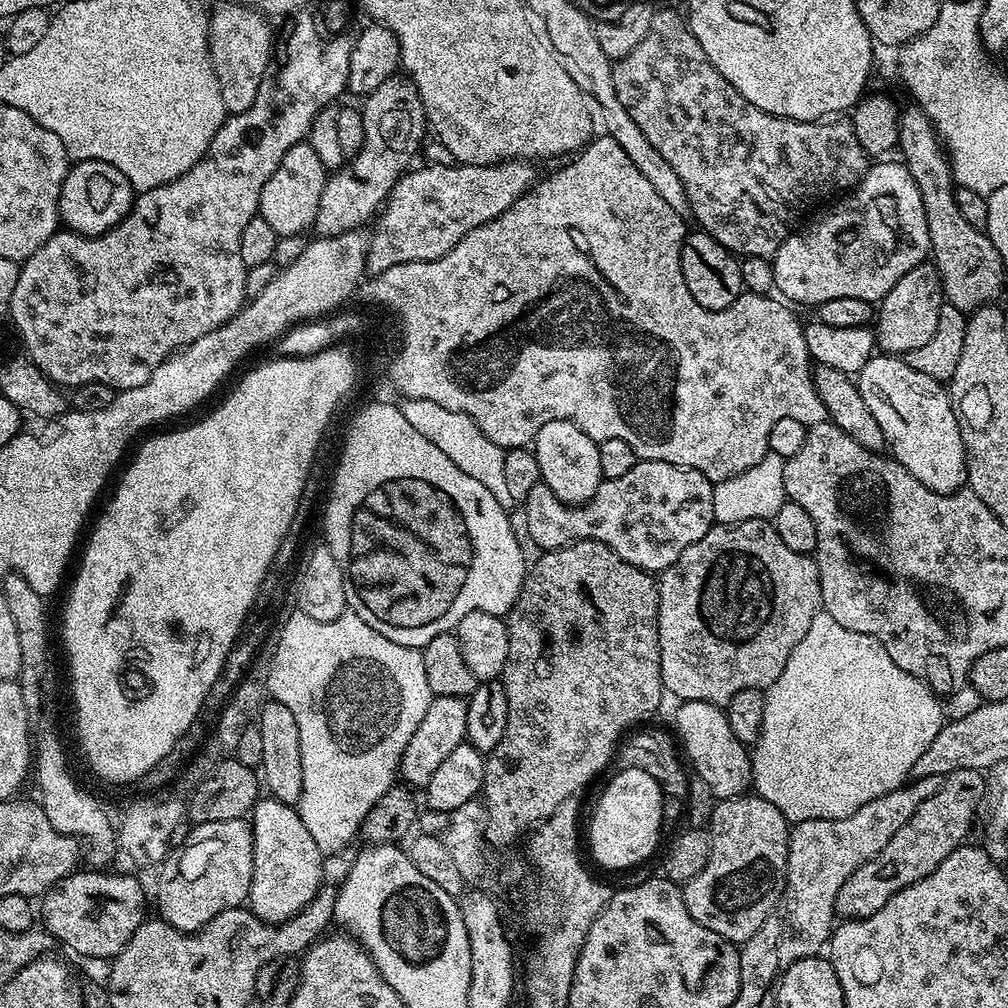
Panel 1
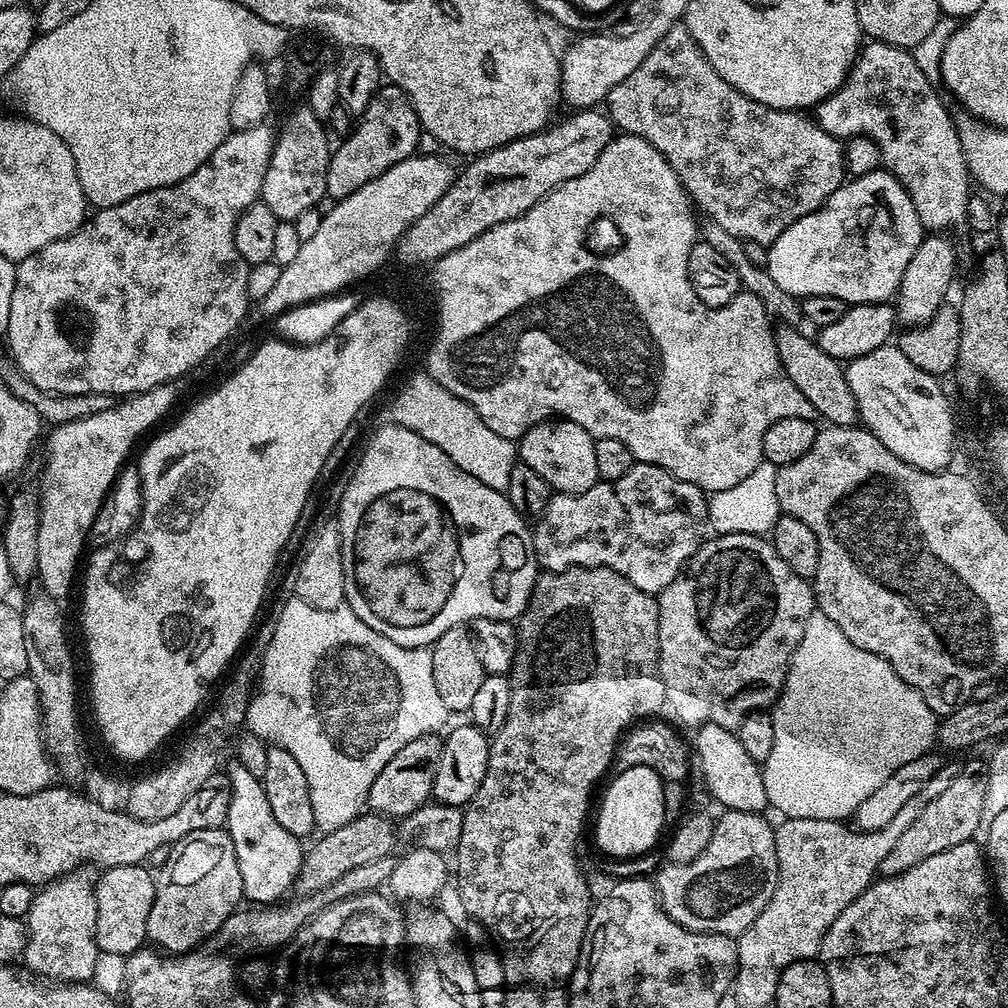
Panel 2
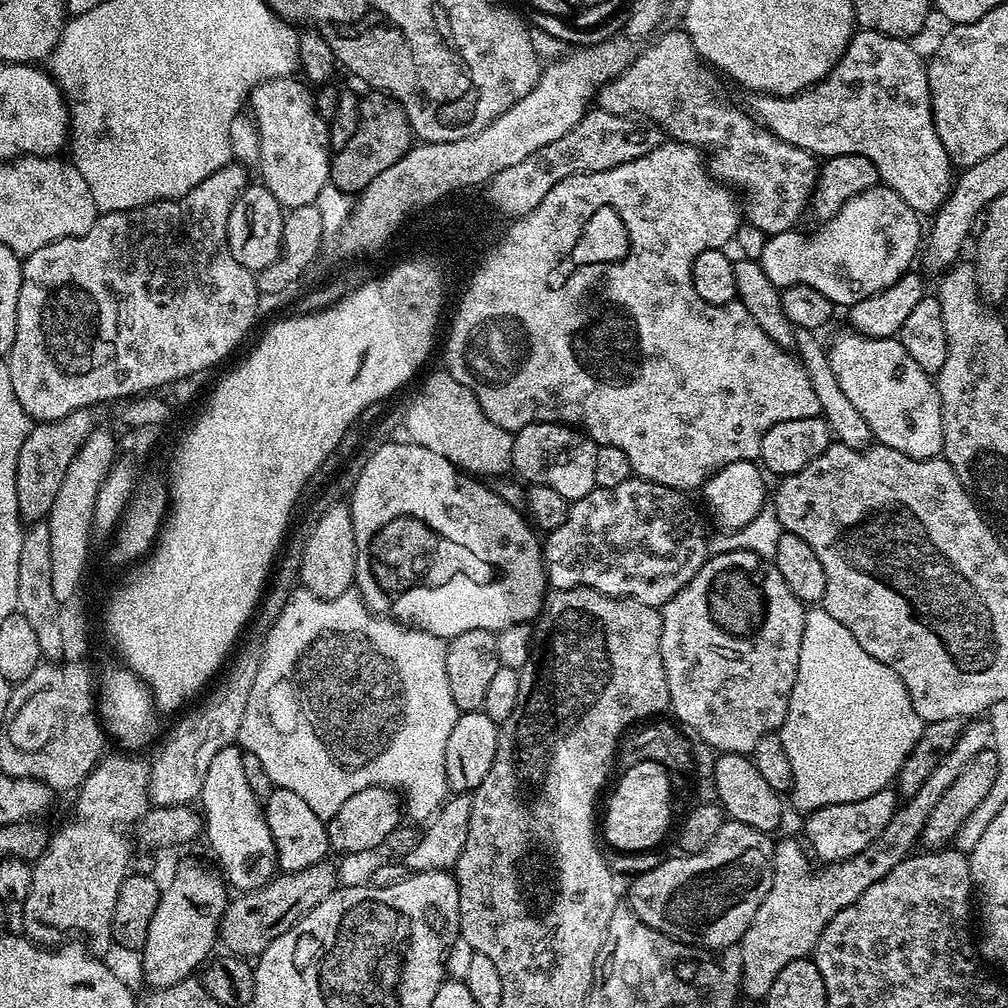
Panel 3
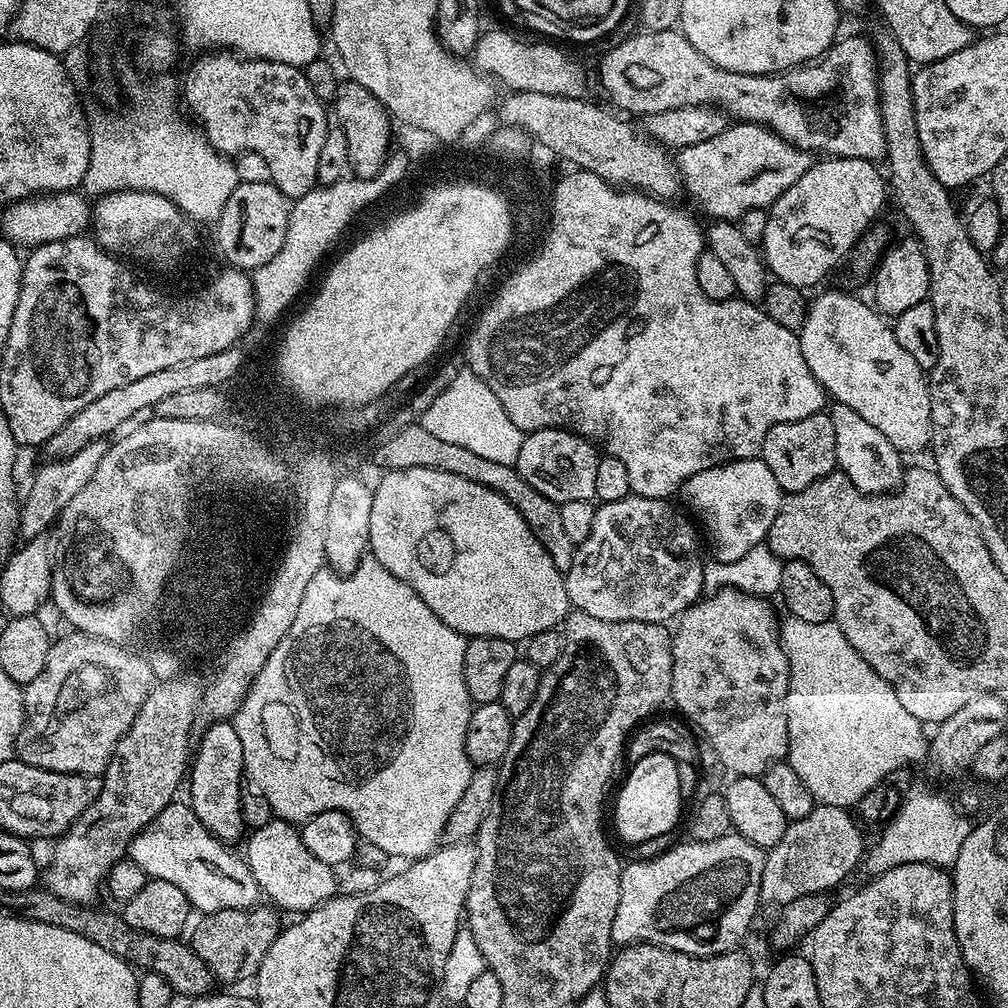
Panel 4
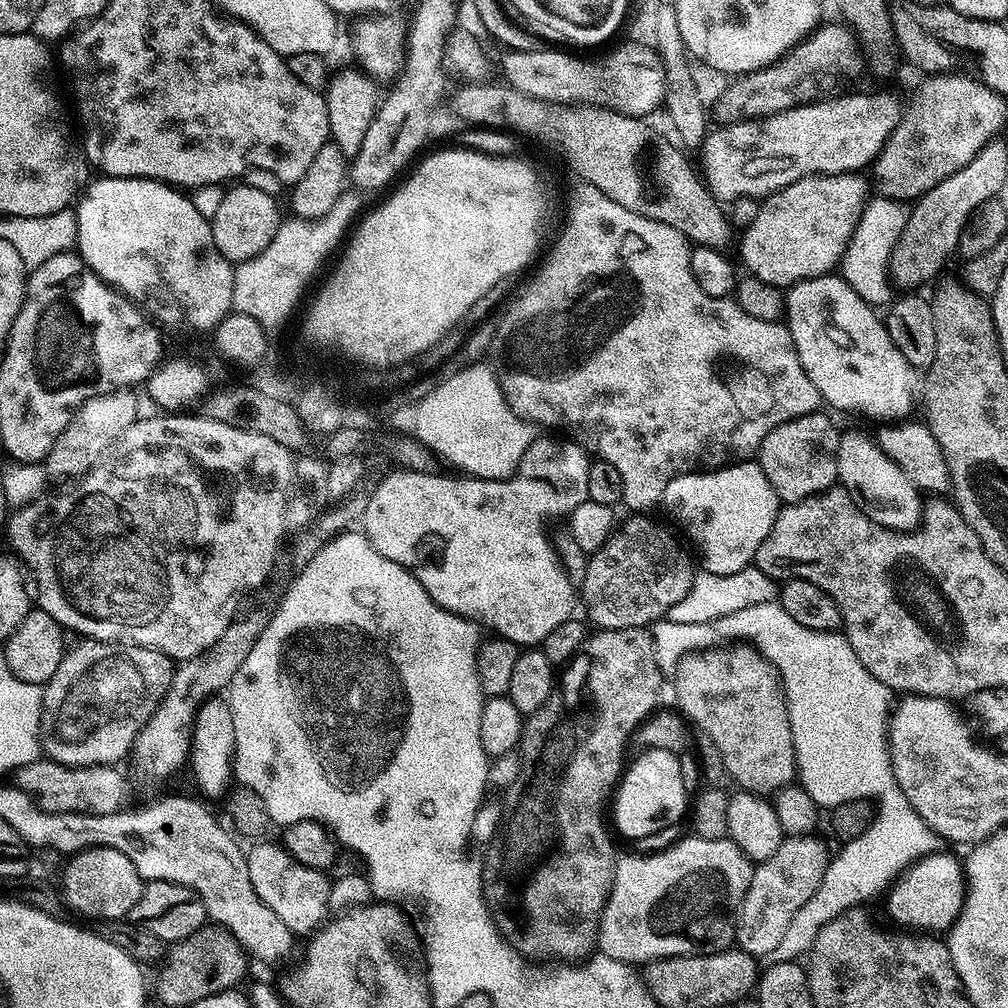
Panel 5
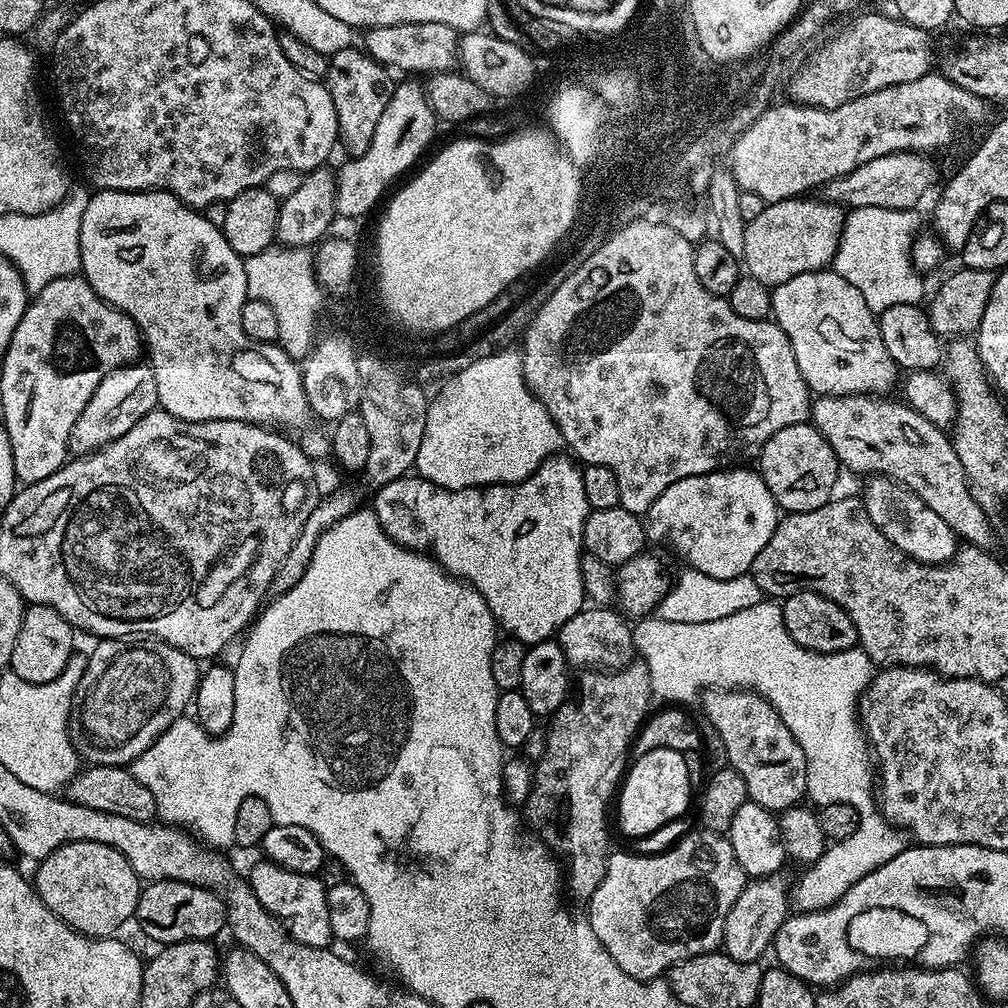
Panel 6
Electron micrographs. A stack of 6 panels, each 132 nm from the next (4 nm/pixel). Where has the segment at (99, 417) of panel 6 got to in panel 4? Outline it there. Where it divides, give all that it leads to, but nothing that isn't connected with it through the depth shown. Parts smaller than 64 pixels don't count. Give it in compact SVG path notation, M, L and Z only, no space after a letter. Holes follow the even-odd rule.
M107 439L94 440L82 446L82 450L78 450L69 456L49 459L48 464L44 464L32 476L32 485L28 488L28 493L23 493L22 503L20 506L20 519L18 521L18 532L21 537L32 540L39 532L44 532L55 525L57 519L62 514L62 510L70 502L70 498L74 498L74 494L78 494L78 490L82 490L82 486L86 486L86 482L90 482L90 478L94 478L94 470L98 470L98 462L102 462L102 458L108 452L109 441Z

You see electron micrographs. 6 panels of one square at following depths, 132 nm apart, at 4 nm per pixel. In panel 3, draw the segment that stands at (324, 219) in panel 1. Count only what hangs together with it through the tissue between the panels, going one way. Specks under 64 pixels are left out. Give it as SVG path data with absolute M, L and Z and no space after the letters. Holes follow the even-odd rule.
M372 90L367 93L369 96L361 95L360 117L358 118L358 130L354 130L354 138L346 142L331 157L332 174L330 183L351 194L363 192L382 170L390 170L394 162L398 162L407 154L408 149L413 147L414 133L402 106L389 96L387 92Z

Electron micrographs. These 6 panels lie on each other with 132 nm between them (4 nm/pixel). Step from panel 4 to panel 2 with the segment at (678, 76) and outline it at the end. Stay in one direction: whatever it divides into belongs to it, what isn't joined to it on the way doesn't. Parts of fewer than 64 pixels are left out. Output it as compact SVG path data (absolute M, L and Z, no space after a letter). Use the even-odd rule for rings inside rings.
M872 40L861 47L856 60L852 64L852 69L848 71L848 76L842 82L840 89L815 105L814 119L816 123L822 126L822 130L826 130L830 135L837 138L865 136L874 141L880 151L880 159L883 167L891 172L892 175L895 176L897 182L908 191L910 202L914 202L914 210L918 210L918 218L920 219L920 224L923 228L932 234L944 234L949 231L947 228L956 228L959 224L963 225L965 223L970 207L970 191L968 192L970 173L968 170L968 163L964 157L964 151L962 150L962 142L960 141L957 121L952 121L952 116L948 113L948 108L944 105L943 98L936 93L936 87L937 85L933 83L933 81L926 78L926 74L922 74L922 70L918 66L915 55L913 55L909 49L899 48L893 44L884 44L880 40Z

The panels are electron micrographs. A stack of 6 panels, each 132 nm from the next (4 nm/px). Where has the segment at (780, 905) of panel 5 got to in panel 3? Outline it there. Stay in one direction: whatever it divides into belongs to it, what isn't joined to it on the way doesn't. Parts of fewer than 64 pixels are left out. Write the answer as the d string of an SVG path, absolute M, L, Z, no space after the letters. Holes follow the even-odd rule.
M886 787L878 790L878 794L870 794L870 798L865 800L816 808L807 813L805 820L808 821L804 824L805 837L803 836L803 839L806 844L806 839L808 839L807 847L817 861L832 864L835 860L845 860L866 850L866 846L870 846L870 842L874 842L874 838L878 838L878 834L882 834L882 830L886 830L886 822L890 822L897 807L897 793L891 787Z

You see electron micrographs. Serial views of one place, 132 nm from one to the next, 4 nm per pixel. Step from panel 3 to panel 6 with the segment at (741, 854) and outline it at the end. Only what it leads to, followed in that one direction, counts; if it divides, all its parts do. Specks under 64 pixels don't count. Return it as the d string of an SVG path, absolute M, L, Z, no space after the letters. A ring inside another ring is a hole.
M689 831L673 848L657 856L613 851L608 857L606 874L602 882L598 882L598 890L594 890L591 900L587 901L586 919L598 942L602 942L606 954L610 954L610 958L614 958L614 962L634 978L651 982L663 977L678 962L721 947L726 914L730 914L730 906L738 902L746 877L727 835L699 831Z

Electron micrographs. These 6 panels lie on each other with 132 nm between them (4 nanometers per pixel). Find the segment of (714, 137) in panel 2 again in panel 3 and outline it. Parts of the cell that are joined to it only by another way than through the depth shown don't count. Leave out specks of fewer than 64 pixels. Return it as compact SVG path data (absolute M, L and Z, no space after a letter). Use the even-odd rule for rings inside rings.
M661 31L651 41L653 44L645 52L637 51L628 68L622 70L622 74L618 74L600 89L599 111L609 112L615 116L649 120L657 124L664 131L665 137L671 138L675 143L691 144L693 148L703 150L706 153L706 167L714 179L735 190L742 197L742 212L747 223L758 226L758 230L767 232L769 237L779 232L793 231L798 225L796 223L799 222L800 215L804 211L807 213L810 208L818 175L817 157L804 148L784 142L782 138L778 138L770 130L762 127L751 111L744 109L743 112L738 105L731 104L720 93L719 84L712 78L711 69L696 52L687 31L679 31Z

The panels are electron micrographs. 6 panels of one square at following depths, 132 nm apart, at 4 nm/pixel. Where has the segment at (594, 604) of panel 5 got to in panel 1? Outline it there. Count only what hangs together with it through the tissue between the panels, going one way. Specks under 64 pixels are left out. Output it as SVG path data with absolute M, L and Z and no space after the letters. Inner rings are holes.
M637 459L636 464L630 470L626 470L626 474L622 474L622 478L610 478L609 480L601 480L598 490L586 501L586 503L573 506L564 504L553 494L550 486L543 482L531 487L530 492L526 494L522 505L524 511L524 524L528 527L528 536L537 544L537 549L551 550L553 548L562 548L566 544L573 544L576 540L593 540L605 544L618 554L618 558L622 558L626 562L630 562L634 566L640 568L649 574L659 574L667 570L671 564L678 562L678 558L682 554L682 550L686 550L686 546L694 546L694 542L698 542L698 538L705 536L714 526L714 494L712 489L713 481L707 480L702 474L698 474L698 470L693 468L683 468L682 466L674 466L670 462L658 462L657 460L641 460Z

